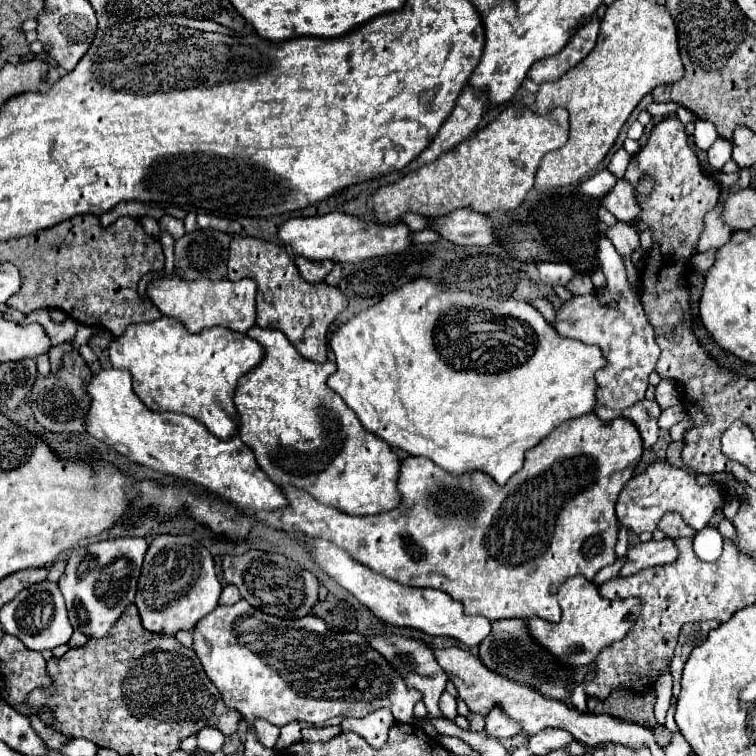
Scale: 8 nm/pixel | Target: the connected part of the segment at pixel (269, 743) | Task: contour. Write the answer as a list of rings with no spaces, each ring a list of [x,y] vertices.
[[[259,720],[259,722],[255,722],[255,730],[257,730],[257,734],[259,734],[259,740],[261,740],[267,748],[273,748],[273,746],[275,746],[275,742],[277,742],[277,738],[279,738],[279,728],[277,728],[277,726],[273,726],[273,724],[265,722],[265,720]]]

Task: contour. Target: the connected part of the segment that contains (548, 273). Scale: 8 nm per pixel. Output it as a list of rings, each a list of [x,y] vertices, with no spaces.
[[[543,262],[539,264],[539,274],[541,274],[541,282],[555,286],[555,284],[567,284],[573,276],[575,270],[569,264],[561,264],[561,262]]]

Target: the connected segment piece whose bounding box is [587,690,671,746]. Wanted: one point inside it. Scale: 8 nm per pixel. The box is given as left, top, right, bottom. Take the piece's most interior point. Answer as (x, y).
(626, 705)

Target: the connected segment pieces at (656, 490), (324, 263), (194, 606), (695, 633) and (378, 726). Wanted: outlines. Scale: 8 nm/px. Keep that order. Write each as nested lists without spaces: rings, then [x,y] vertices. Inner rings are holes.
[[[657,462],[651,464],[643,474],[633,476],[625,488],[619,494],[617,500],[617,518],[625,528],[631,528],[635,534],[641,532],[653,532],[659,518],[665,512],[683,512],[683,520],[695,530],[703,530],[709,522],[709,518],[715,514],[717,508],[721,508],[725,498],[717,490],[715,484],[699,486],[695,482],[695,474],[683,468],[675,468],[669,462]]]
[[[303,256],[295,258],[295,264],[307,282],[321,282],[333,268],[333,260],[305,260]]]
[[[157,536],[149,544],[135,596],[135,606],[147,632],[175,636],[179,630],[193,630],[201,618],[215,610],[219,596],[221,584],[213,556],[197,540],[191,536]]]
[[[699,622],[699,624],[683,626],[677,642],[677,668],[685,666],[691,650],[701,646],[707,640],[707,634],[711,628],[717,628],[717,622]]]
[[[379,708],[365,718],[343,718],[341,732],[355,732],[373,748],[381,748],[387,742],[389,728],[395,718],[389,708]]]

